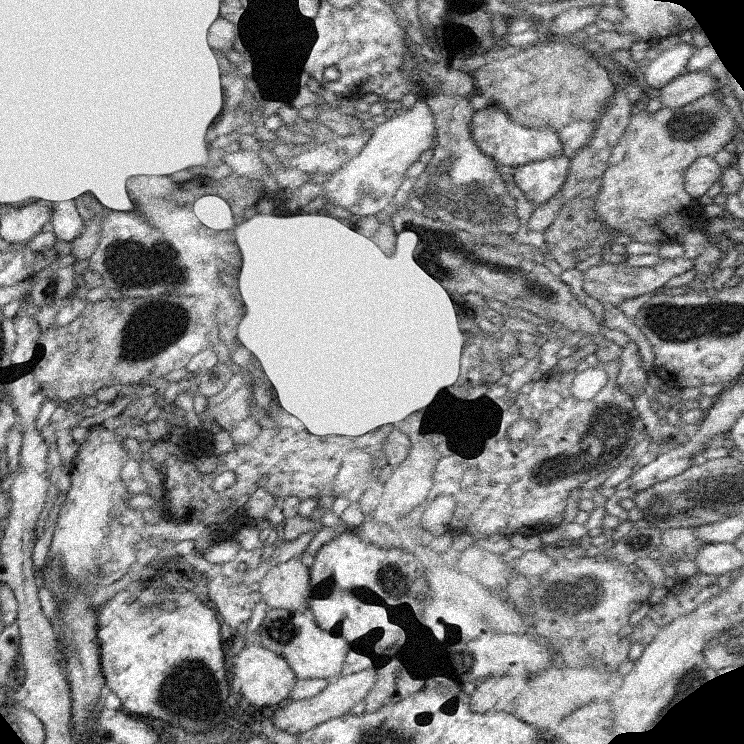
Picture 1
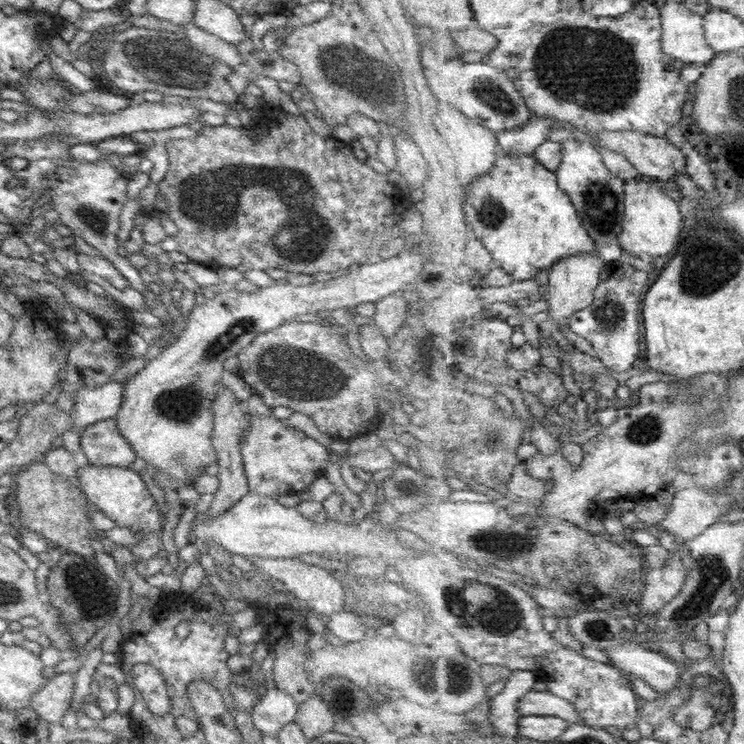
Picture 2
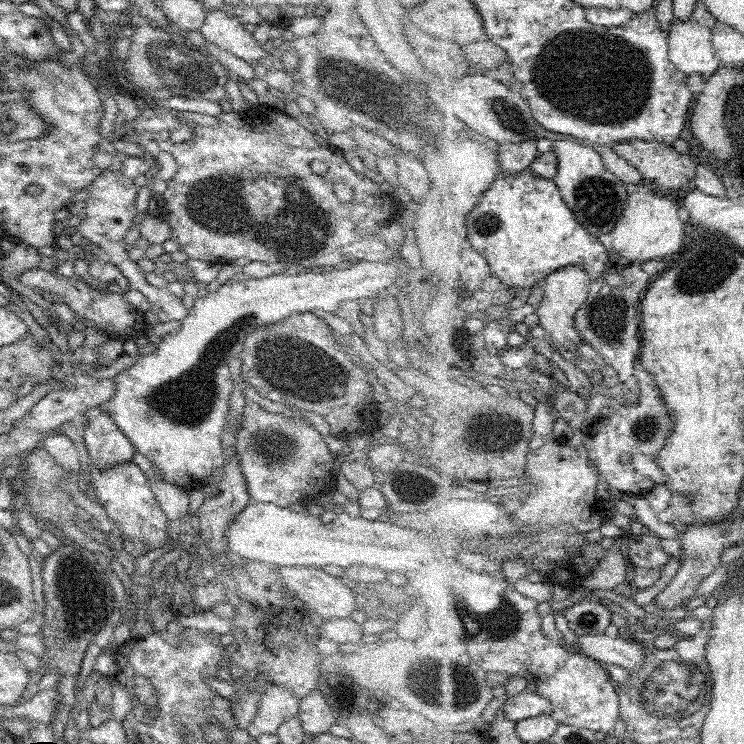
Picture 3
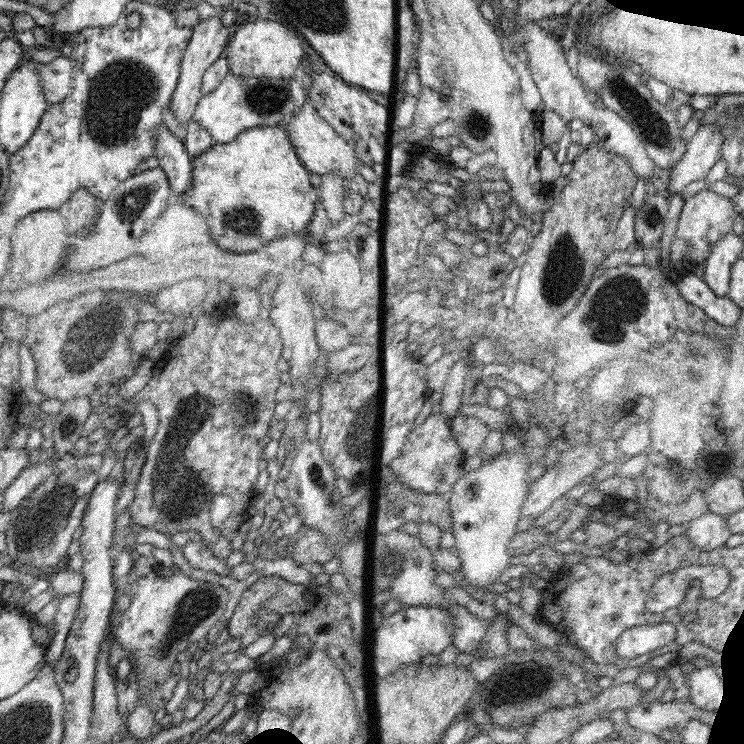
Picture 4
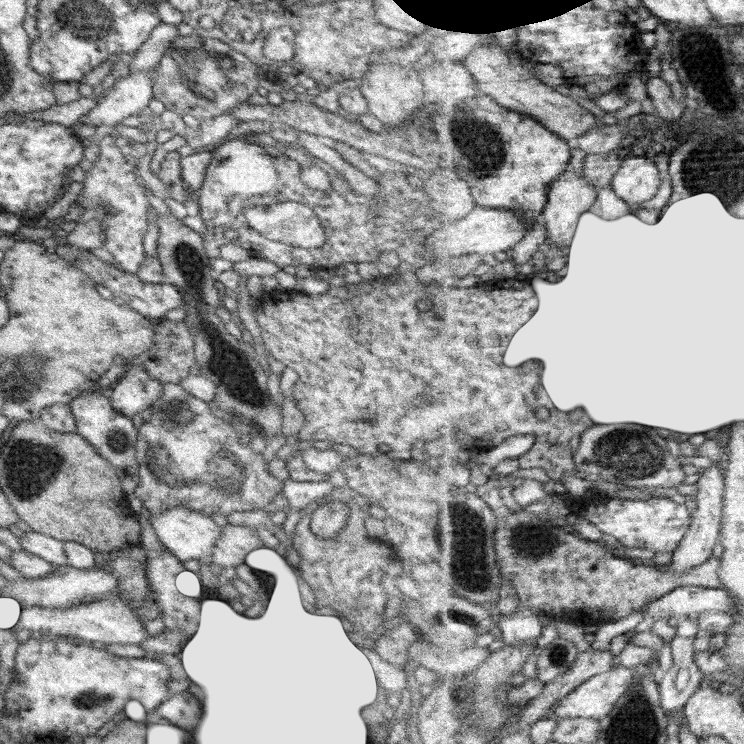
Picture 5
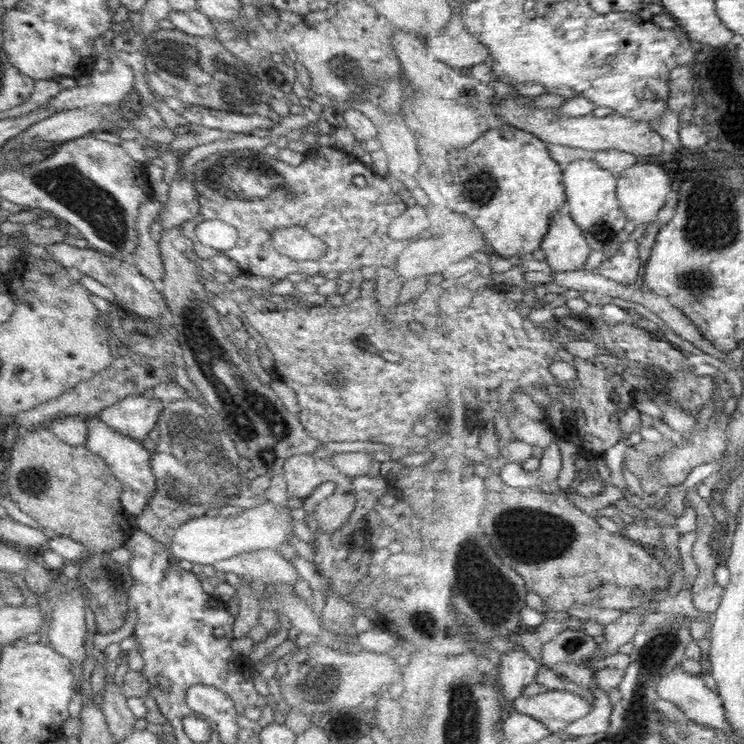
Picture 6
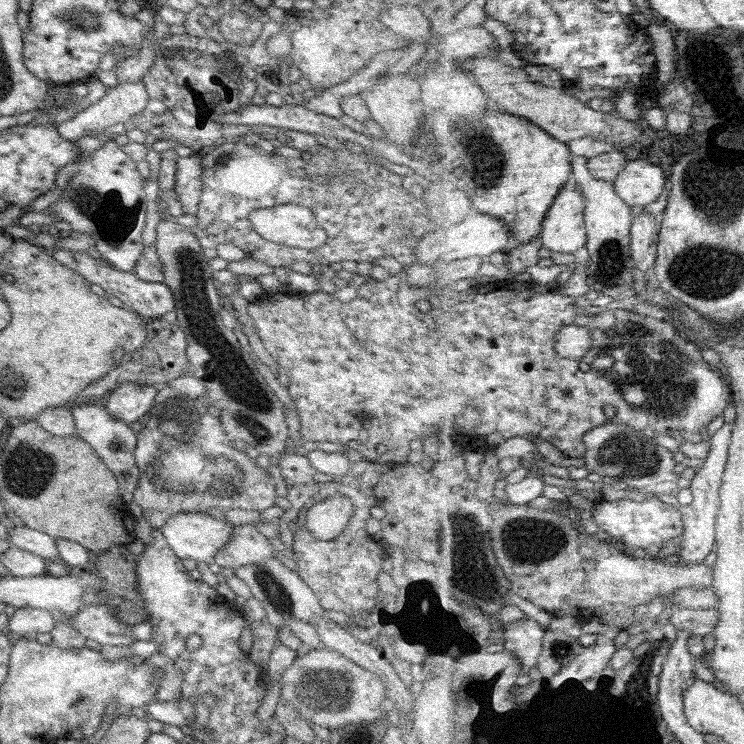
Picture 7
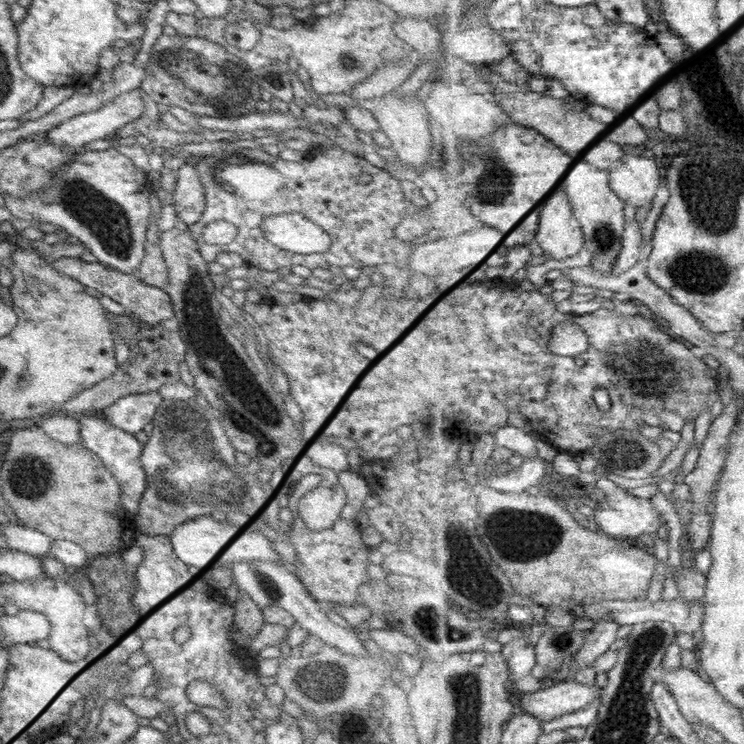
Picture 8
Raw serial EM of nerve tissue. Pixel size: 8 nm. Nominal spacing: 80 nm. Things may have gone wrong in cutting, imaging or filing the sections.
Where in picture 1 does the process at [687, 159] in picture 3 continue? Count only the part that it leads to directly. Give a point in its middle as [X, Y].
[339, 696]

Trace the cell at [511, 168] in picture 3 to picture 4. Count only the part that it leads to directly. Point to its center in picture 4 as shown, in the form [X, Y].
[172, 153]

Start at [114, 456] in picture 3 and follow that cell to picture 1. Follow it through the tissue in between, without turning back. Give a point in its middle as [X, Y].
[539, 180]

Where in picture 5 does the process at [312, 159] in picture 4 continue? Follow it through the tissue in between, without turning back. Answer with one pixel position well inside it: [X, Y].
[571, 198]

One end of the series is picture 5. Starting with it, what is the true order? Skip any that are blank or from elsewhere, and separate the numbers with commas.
5, 7, 8, 6, 1, 4, 2, 3

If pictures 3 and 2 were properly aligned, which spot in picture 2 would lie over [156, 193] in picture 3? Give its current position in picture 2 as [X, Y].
[143, 190]

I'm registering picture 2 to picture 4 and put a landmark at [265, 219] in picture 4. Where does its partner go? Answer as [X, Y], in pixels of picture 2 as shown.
[495, 223]

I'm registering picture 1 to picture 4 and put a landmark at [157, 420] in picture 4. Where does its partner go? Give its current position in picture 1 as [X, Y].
[575, 490]

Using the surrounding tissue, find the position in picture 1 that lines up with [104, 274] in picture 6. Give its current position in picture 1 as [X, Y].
[637, 276]

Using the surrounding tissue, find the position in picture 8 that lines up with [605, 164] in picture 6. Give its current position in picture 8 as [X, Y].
[598, 157]

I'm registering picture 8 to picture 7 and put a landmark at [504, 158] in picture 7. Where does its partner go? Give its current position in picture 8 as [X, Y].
[511, 165]

